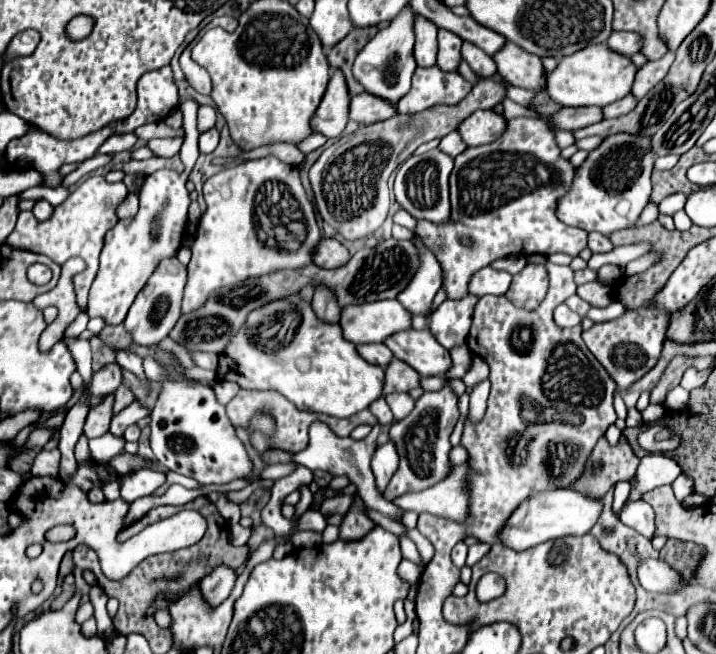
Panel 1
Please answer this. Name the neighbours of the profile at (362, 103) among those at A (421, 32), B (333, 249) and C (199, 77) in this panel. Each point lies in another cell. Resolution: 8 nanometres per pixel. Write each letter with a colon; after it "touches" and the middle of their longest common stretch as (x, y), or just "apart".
A: apart
B: apart
C: apart

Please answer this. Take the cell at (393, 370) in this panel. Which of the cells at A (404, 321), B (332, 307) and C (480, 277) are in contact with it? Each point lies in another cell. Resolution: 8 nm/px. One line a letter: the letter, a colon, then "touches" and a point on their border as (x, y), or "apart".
A: apart
B: apart
C: apart

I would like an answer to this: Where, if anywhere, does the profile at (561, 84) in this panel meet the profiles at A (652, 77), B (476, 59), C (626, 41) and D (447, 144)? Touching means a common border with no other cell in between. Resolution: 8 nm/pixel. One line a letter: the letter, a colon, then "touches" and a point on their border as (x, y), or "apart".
A: touches (633, 80)
B: apart
C: touches (617, 52)
D: apart

